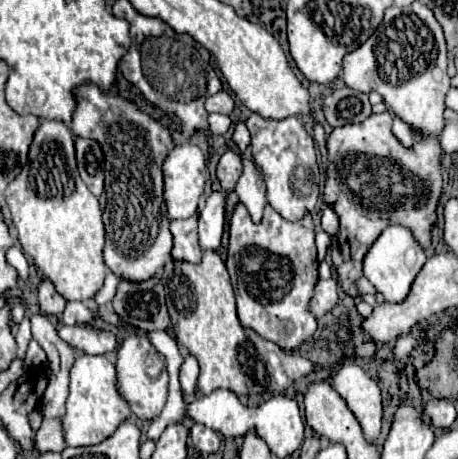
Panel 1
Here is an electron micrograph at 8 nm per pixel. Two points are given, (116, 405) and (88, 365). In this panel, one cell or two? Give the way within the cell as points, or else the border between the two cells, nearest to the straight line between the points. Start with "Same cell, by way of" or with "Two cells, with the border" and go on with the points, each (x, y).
Same cell, by way of (95, 389)

